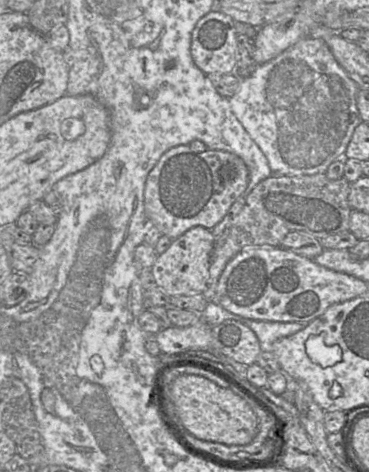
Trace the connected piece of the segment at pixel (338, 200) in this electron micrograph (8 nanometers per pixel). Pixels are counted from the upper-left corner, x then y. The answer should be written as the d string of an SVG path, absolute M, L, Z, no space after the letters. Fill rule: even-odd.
M325 173L302 176L271 175L259 182L246 195L242 210L232 218L221 235L215 237L209 277L202 292L208 302L216 302L216 288L223 269L244 248L280 247L285 236L293 231L308 234L317 240L350 231L350 184L344 178L331 180Z

